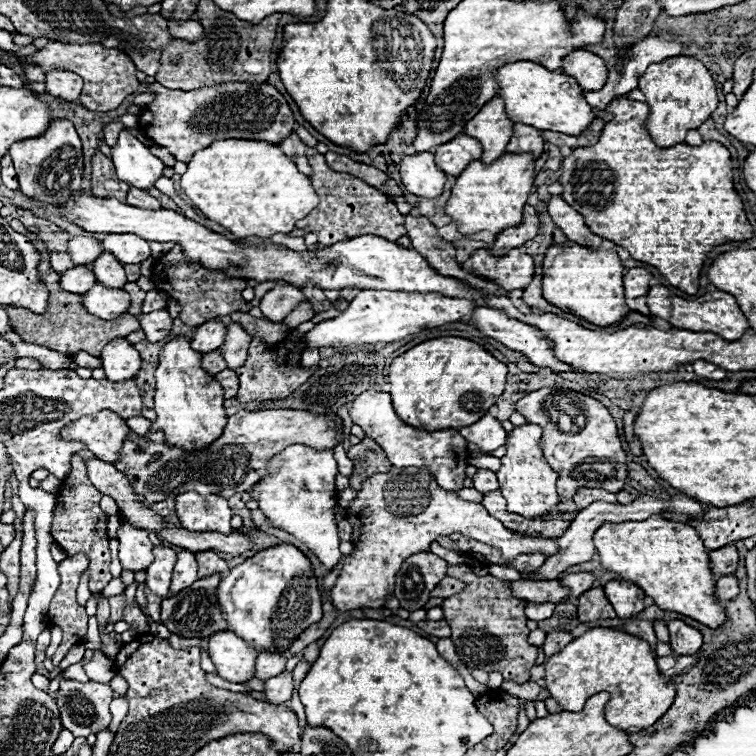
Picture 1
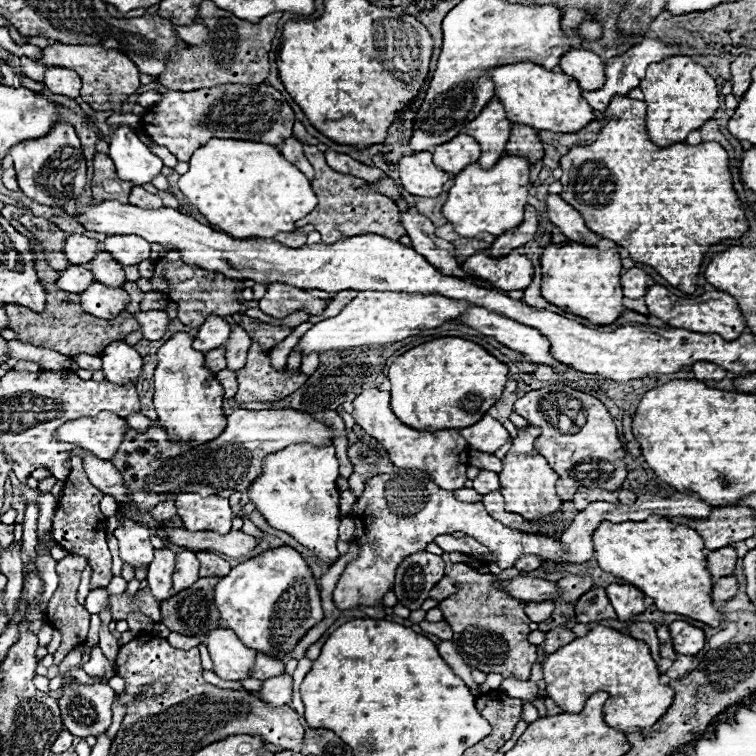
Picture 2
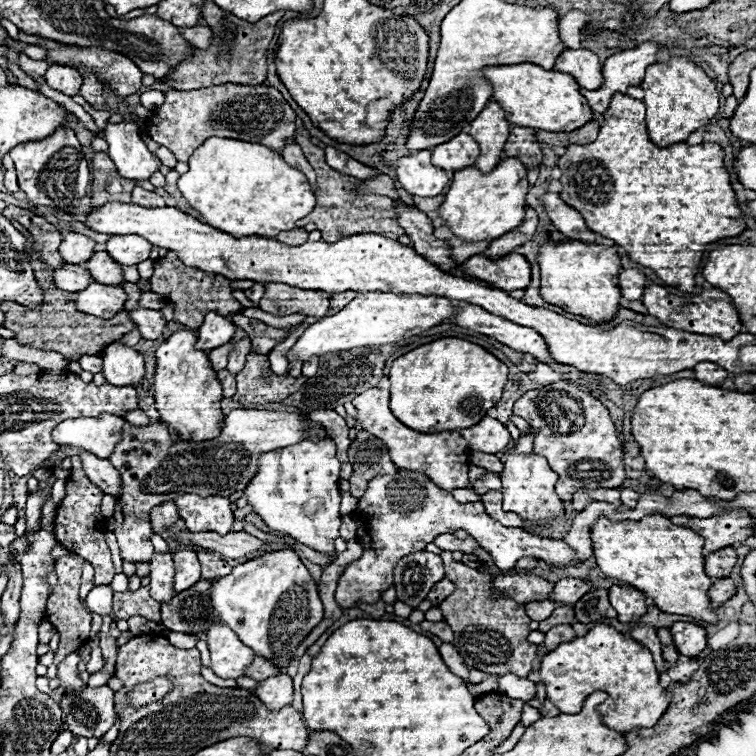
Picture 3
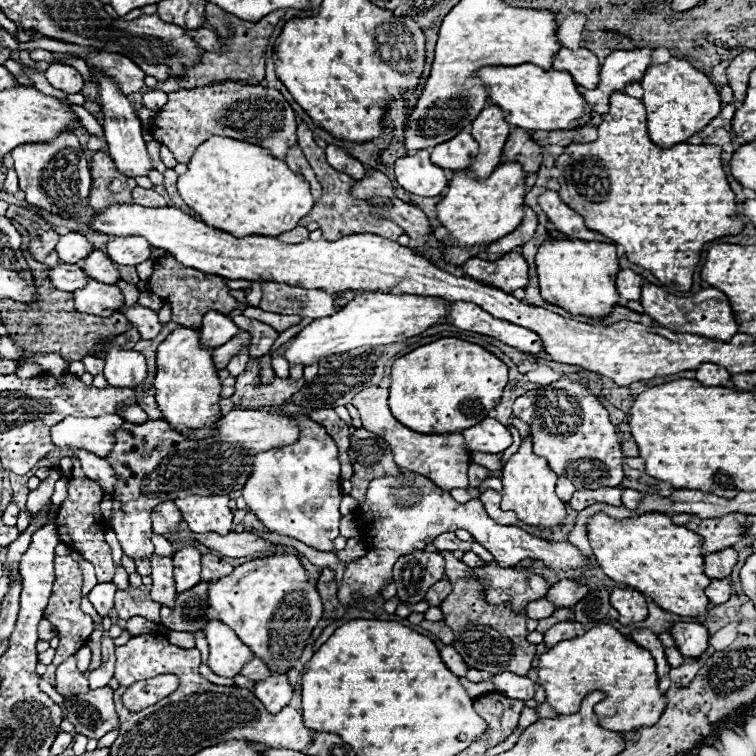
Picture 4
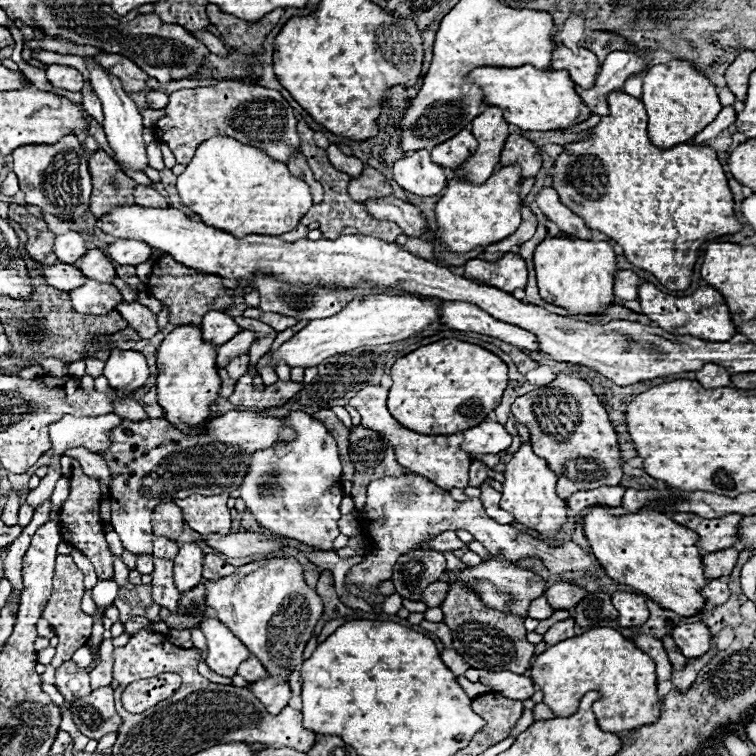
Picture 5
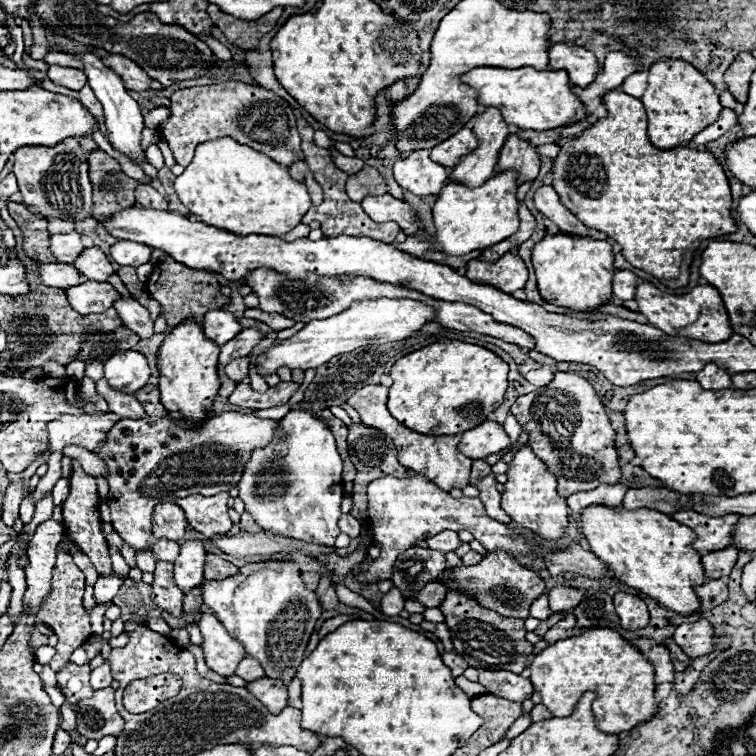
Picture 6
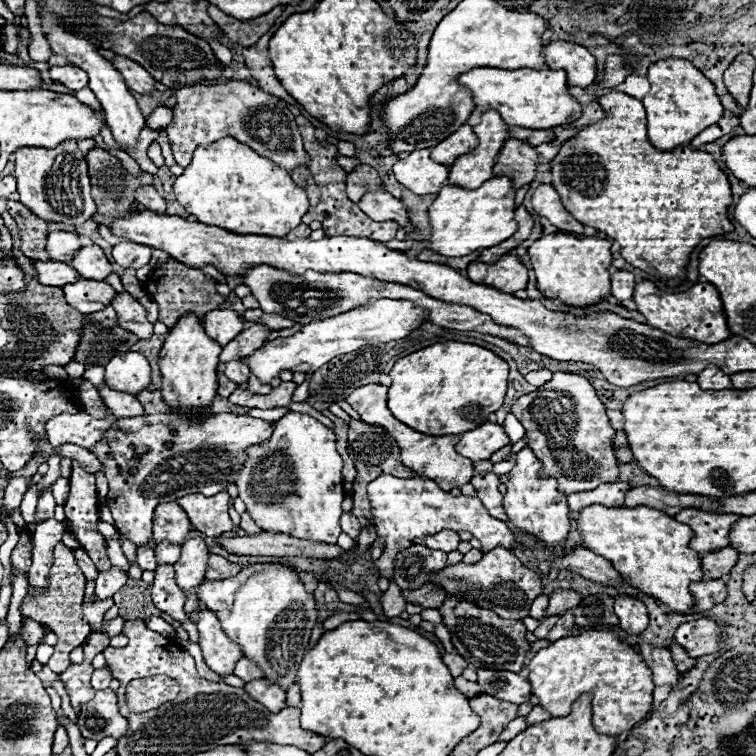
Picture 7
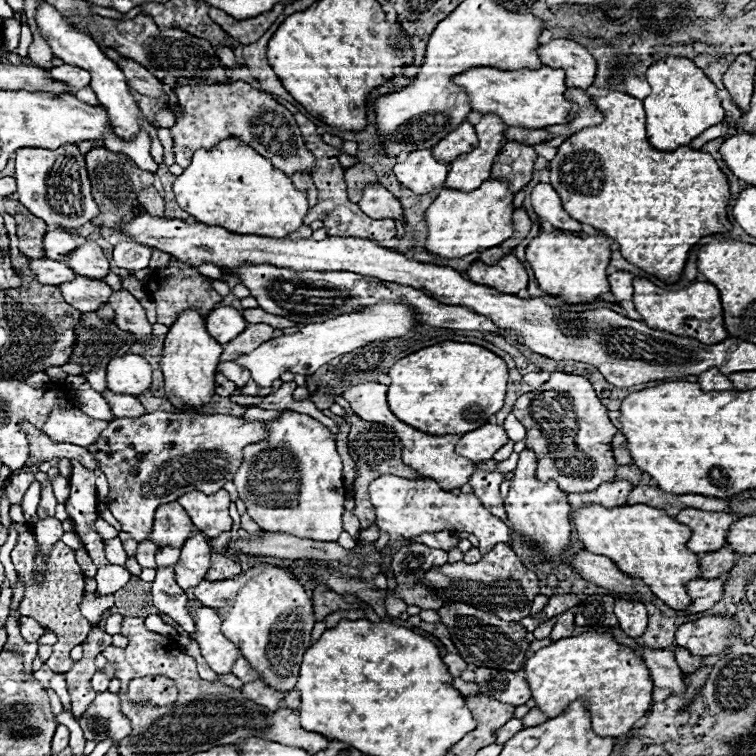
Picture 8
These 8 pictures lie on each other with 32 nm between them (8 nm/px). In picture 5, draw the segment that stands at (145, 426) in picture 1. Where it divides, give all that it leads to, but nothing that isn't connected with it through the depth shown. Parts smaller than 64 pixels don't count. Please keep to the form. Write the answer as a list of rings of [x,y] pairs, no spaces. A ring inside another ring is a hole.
[[[116,398],[112,400],[112,406],[114,406],[114,414],[118,414],[120,418],[134,420],[134,422],[146,418],[144,408],[134,398]]]

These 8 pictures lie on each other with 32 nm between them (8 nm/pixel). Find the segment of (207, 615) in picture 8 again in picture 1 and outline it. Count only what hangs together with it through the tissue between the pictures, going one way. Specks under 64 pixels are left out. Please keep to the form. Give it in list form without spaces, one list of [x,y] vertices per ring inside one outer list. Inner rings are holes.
[[[232,630],[214,632],[208,638],[208,652],[218,676],[228,682],[246,682],[254,678],[254,662],[258,650],[248,646]]]

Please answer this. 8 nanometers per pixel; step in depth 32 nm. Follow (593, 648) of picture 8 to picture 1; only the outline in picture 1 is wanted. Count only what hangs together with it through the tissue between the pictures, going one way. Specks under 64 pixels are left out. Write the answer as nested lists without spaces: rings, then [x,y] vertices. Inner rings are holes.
[[[592,628],[584,636],[574,638],[558,654],[546,662],[546,690],[558,700],[566,712],[582,710],[582,704],[598,692],[610,692],[608,722],[618,730],[650,728],[670,708],[676,690],[670,682],[662,682],[656,660],[646,640],[614,628]]]

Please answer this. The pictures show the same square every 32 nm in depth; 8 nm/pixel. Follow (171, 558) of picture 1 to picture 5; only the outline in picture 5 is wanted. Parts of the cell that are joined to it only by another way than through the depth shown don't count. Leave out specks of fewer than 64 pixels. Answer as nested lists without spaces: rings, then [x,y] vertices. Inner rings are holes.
[[[154,558],[154,572],[152,572],[152,600],[156,604],[160,604],[162,608],[168,608],[170,612],[178,610],[178,600],[180,600],[180,592],[174,584],[174,576],[172,576],[172,560],[162,560],[162,558]]]

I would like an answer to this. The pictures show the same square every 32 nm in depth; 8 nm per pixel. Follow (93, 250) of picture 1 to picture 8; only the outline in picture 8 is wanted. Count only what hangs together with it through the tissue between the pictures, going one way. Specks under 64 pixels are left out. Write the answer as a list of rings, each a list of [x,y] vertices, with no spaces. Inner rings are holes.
[[[50,230],[44,234],[44,256],[46,258],[54,258],[54,260],[62,260],[66,254],[70,254],[70,250],[74,250],[78,246],[78,242],[72,238],[70,232],[64,230]]]

